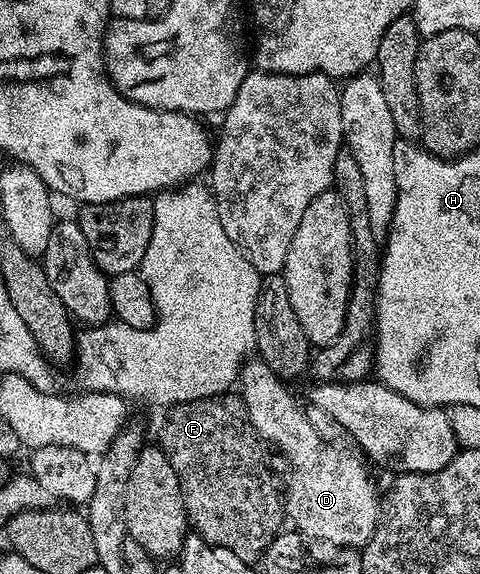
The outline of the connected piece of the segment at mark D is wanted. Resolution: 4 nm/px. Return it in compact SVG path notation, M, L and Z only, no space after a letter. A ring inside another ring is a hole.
M248 359L237 384L243 387L241 403L251 407L252 420L259 430L283 444L296 468L289 497L296 518L294 531L307 540L320 540L335 548L362 549L379 525L381 511L381 492L375 489L371 472L363 465L364 457L354 456L349 449L338 448L335 442L323 437L312 426L310 416L303 419L297 409L300 401L264 359Z

